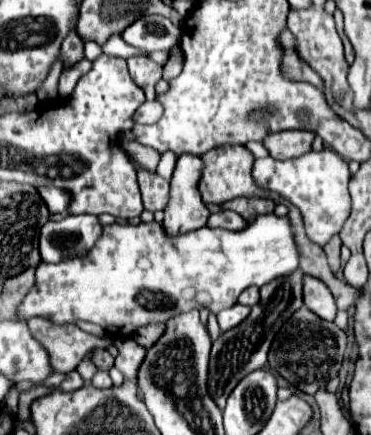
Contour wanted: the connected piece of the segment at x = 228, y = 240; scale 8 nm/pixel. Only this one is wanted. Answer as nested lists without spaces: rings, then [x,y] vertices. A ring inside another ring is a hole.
[[[275,214],[257,218],[241,232],[203,226],[177,236],[169,236],[155,220],[141,222],[137,226],[109,224],[103,226],[97,244],[89,250],[89,254],[57,264],[41,262],[37,266],[37,282],[19,306],[19,318],[29,320],[31,316],[45,316],[57,324],[87,320],[99,324],[117,338],[129,338],[141,326],[167,322],[169,318],[189,310],[207,308],[209,312],[219,314],[221,310],[233,306],[245,288],[263,286],[277,276],[293,272],[295,268],[299,268],[299,252],[295,248],[289,218],[279,218]]]

